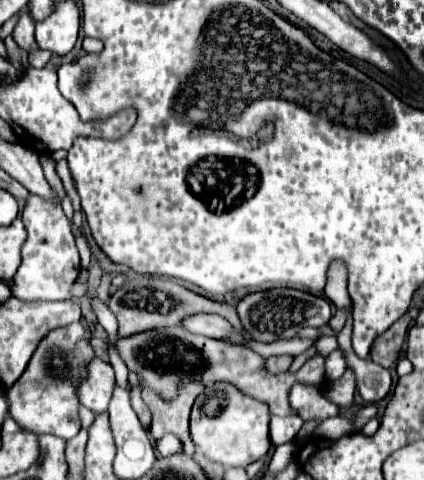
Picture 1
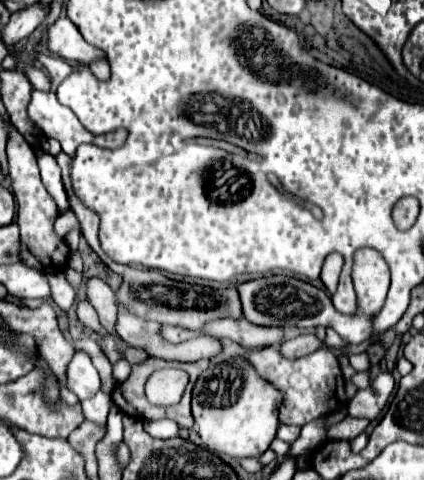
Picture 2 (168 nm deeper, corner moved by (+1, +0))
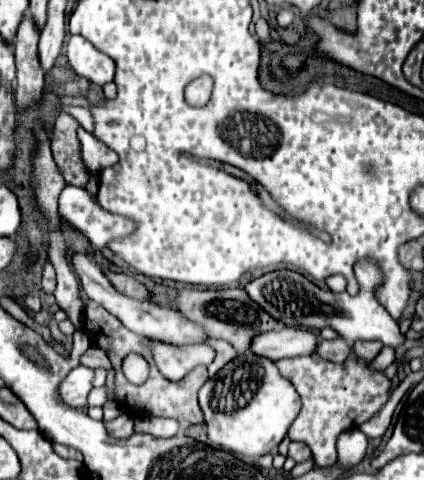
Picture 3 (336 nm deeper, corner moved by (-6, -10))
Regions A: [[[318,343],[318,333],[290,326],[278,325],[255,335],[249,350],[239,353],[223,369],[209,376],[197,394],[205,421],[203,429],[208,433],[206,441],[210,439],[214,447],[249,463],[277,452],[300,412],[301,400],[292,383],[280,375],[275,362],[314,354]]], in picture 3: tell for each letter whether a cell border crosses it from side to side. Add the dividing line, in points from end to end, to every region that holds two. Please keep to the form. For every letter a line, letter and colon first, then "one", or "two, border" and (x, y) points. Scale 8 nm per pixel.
A: two, border (249, 350), (262, 356), (275, 361)

